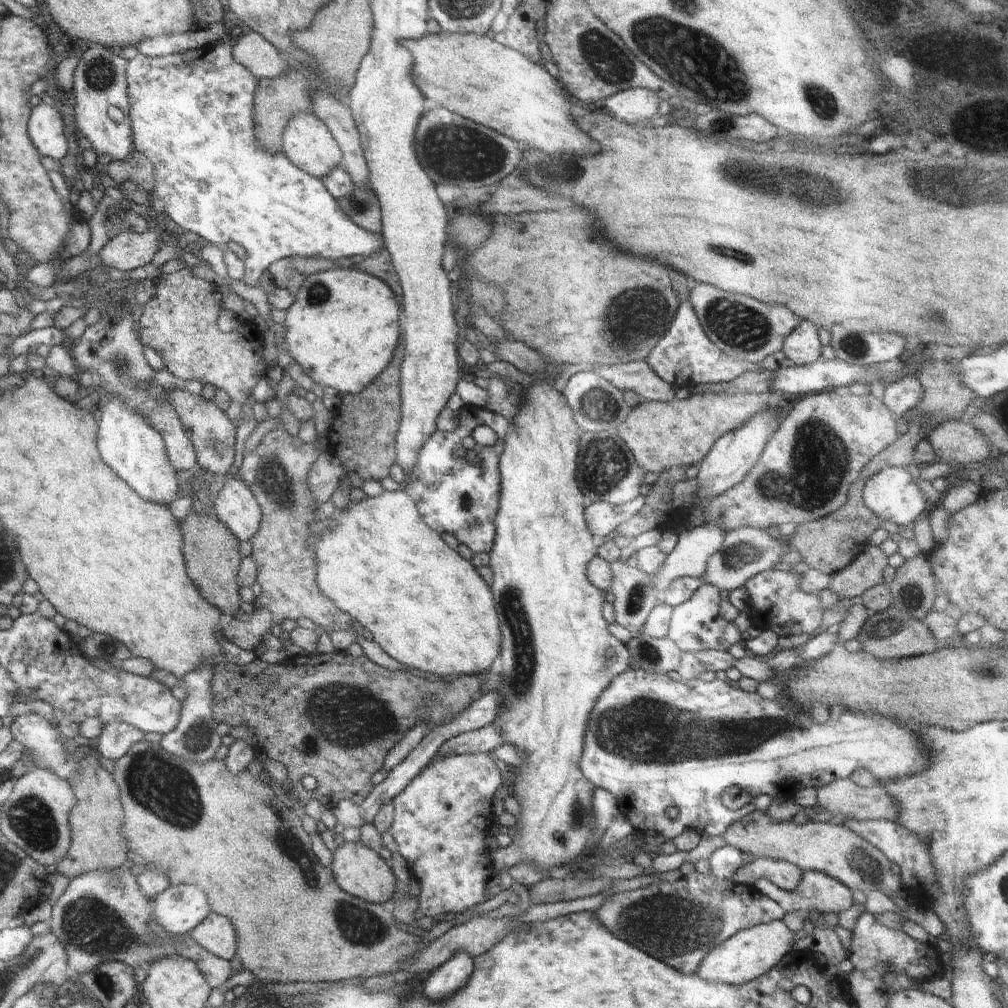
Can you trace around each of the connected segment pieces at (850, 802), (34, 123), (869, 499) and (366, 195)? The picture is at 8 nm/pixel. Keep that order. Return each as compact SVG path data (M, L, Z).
M850 778L837 779L818 791L818 802L814 806L817 816L822 818L831 818L838 813L851 815L858 821L864 820L880 820L885 819L894 821L897 818L897 806L893 803L893 799L889 797L887 791L880 785L870 786L870 788L861 788L856 785Z
M40 104L33 109L33 115L29 121L29 138L42 157L60 161L66 156L62 118L48 104Z
M904 467L884 468L872 478L868 478L862 490L862 499L866 509L880 519L881 523L893 523L898 528L912 526L923 512L926 512L926 498Z
M353 185L347 197L335 200L339 210L350 218L359 228L376 235L383 232L380 201L371 189L364 189Z

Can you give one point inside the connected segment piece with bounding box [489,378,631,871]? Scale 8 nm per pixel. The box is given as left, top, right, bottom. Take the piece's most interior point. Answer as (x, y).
(552, 673)

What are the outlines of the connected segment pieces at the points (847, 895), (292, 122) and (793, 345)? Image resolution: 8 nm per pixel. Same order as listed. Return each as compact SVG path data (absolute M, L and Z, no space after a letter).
M815 870L803 872L802 879L794 893L790 893L760 878L754 887L767 898L774 900L785 912L818 911L836 914L850 908L853 902L852 890L827 873Z
M296 111L289 116L283 127L281 148L283 154L299 170L320 180L322 177L327 177L335 167L341 166L341 153L332 134L322 121L306 111Z
M806 320L800 322L800 326L784 340L782 352L786 359L800 366L810 365L821 358L822 345L814 328L816 326Z

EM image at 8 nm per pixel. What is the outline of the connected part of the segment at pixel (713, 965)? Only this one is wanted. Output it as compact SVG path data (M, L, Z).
M778 920L743 929L707 955L699 969L700 974L704 978L724 982L726 985L742 985L754 981L771 971L783 957L789 955L797 946L794 936L794 932Z

